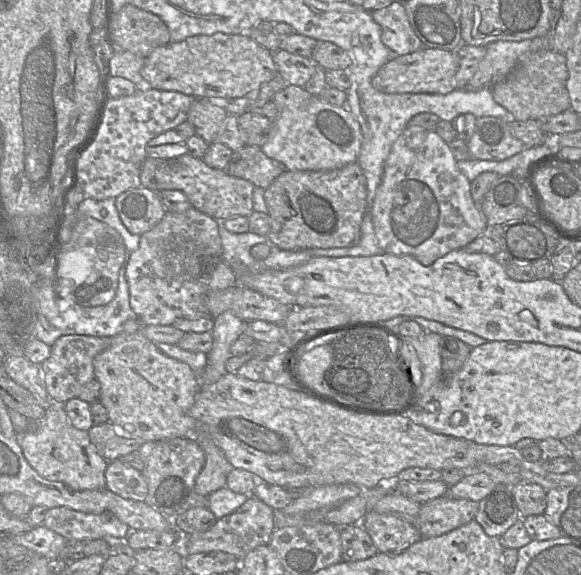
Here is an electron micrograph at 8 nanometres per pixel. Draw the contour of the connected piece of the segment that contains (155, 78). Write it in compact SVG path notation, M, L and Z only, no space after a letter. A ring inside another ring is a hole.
M246 33L196 35L156 47L144 59L141 75L148 87L196 98L235 99L254 95L279 72L268 49Z

